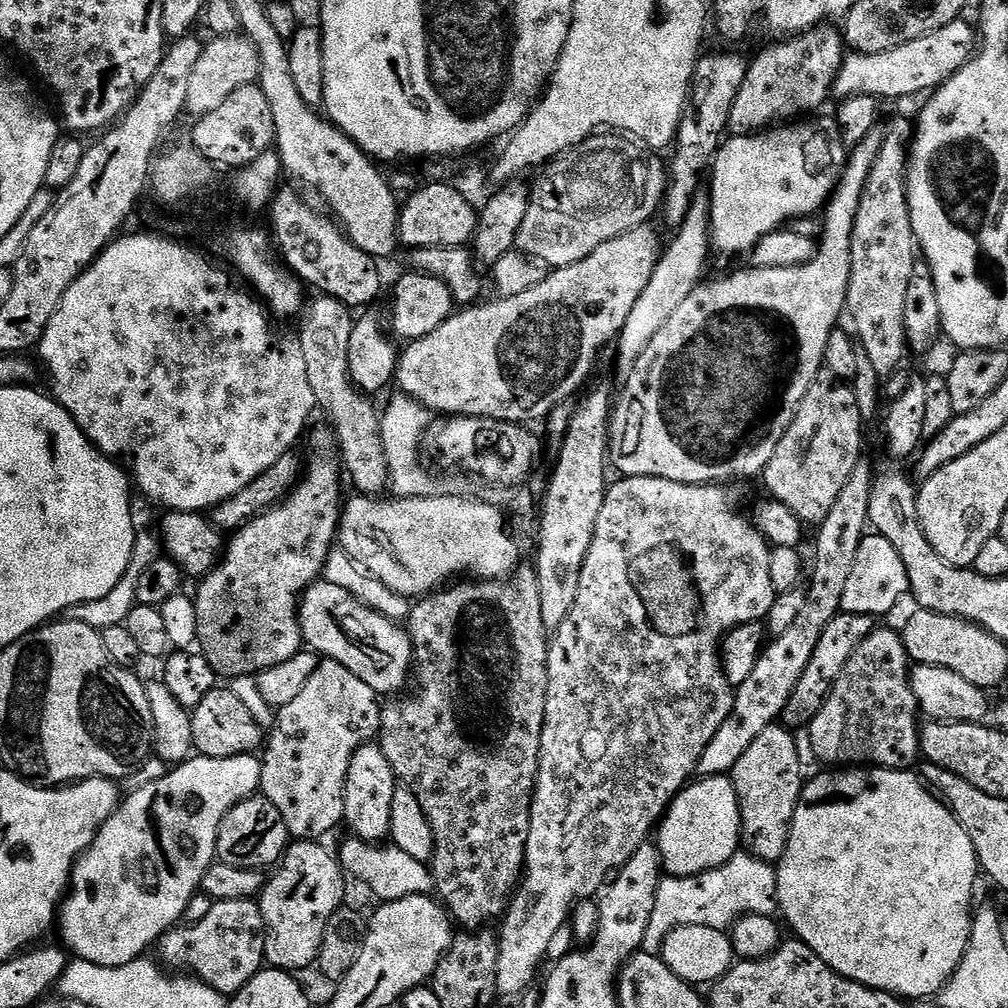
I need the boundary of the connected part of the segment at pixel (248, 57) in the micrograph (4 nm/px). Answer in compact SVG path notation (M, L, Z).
M212 36L209 41L204 44L190 77L186 112L189 117L192 115L192 118L210 114L210 110L222 106L222 102L226 102L226 98L234 94L234 90L242 90L242 86L257 83L260 79L260 55L247 36Z

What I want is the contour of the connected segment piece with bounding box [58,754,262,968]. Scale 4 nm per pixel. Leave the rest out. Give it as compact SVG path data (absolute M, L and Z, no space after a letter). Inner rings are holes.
M249 754L246 756L231 756L230 758L210 758L209 756L193 755L184 761L183 764L177 764L168 773L159 778L156 782L143 787L137 793L130 793L123 797L122 803L116 809L116 813L100 827L100 833L94 838L94 842L88 848L88 851L76 861L72 867L72 879L70 887L60 905L58 913L58 929L63 947L67 949L73 957L94 962L98 966L107 968L117 968L126 966L130 962L141 959L148 947L155 945L165 932L172 931L185 919L190 902L200 892L200 883L206 874L206 870L217 859L216 843L218 842L218 830L226 818L226 814L249 796L255 796L260 792L260 779L262 778L262 760L259 755Z

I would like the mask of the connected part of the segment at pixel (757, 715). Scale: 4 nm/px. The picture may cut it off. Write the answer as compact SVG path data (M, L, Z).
M868 462L854 466L854 474L850 474L850 482L846 482L846 486L842 486L842 494L838 494L834 506L830 506L830 514L826 514L826 518L818 525L817 532L820 533L816 536L816 565L813 568L811 565L810 568L812 581L809 584L807 581L806 584L804 594L806 603L802 605L802 611L798 613L798 618L794 618L790 630L786 630L786 634L775 637L765 647L754 666L754 671L750 673L750 678L746 678L746 682L742 682L735 689L730 714L726 718L726 722L722 722L722 726L718 726L718 734L714 734L714 738L710 738L710 746L706 746L706 750L696 767L696 772L701 777L722 776L731 773L732 768L738 762L738 758L742 758L742 754L746 754L750 742L754 742L754 738L758 738L758 734L762 734L762 730L766 730L783 717L786 702L790 702L790 694L794 694L794 686L798 686L798 678L802 678L806 665L810 663L810 654L814 654L814 646L818 646L818 638L822 638L822 630L826 630L826 626L830 626L830 622L842 611L840 606L842 590L846 590L846 578L850 578L850 570L854 567L854 558L858 554L858 546L863 542L866 529L869 527L868 515L870 514L870 494L872 493L873 479L874 471L872 472Z

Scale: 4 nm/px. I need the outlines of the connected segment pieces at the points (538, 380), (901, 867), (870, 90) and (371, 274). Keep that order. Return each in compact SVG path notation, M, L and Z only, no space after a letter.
M641 226L622 234L618 238L610 238L610 242L602 242L598 250L586 254L582 262L574 262L565 268L557 268L549 271L538 286L526 290L526 294L514 294L503 298L493 299L493 304L481 303L479 306L468 306L457 311L434 334L426 334L426 338L418 338L407 345L408 348L399 353L396 365L395 383L400 383L399 391L412 400L416 400L425 408L436 412L448 412L452 416L483 416L485 420L507 420L509 424L524 424L532 422L528 420L540 420L551 416L555 408L567 405L568 399L583 386L588 380L588 375L592 372L592 367L596 364L596 359L600 356L600 351L617 339L623 324L630 317L630 312L634 309L634 304L638 302L639 296L646 290L647 283L650 282L651 275L654 274L655 266L659 262L662 253L662 242L660 236L652 229L652 226Z
M852 766L847 770L824 770L820 776L805 783L800 791L800 801L792 819L792 829L784 856L775 865L776 903L779 911L784 912L788 924L798 939L810 946L822 962L826 962L839 976L865 984L868 988L877 988L879 992L888 992L905 1001L924 1000L927 996L939 997L940 991L948 984L948 979L963 960L964 951L971 938L974 903L972 891L976 888L978 861L976 851L956 815L948 805L941 802L926 787L923 779L915 771L895 768L874 768L871 766Z
M954 20L924 37L898 46L892 52L845 55L844 64L836 75L835 95L840 98L874 96L887 101L896 100L899 96L912 96L915 92L931 93L968 65L977 51L977 29L973 25L972 29L965 20Z
M281 187L273 196L270 205L272 228L276 231L274 244L284 255L283 263L309 289L332 296L348 305L349 309L364 308L380 296L380 268L377 257L358 250L340 231L335 219L323 211L315 212L298 193L295 187Z

